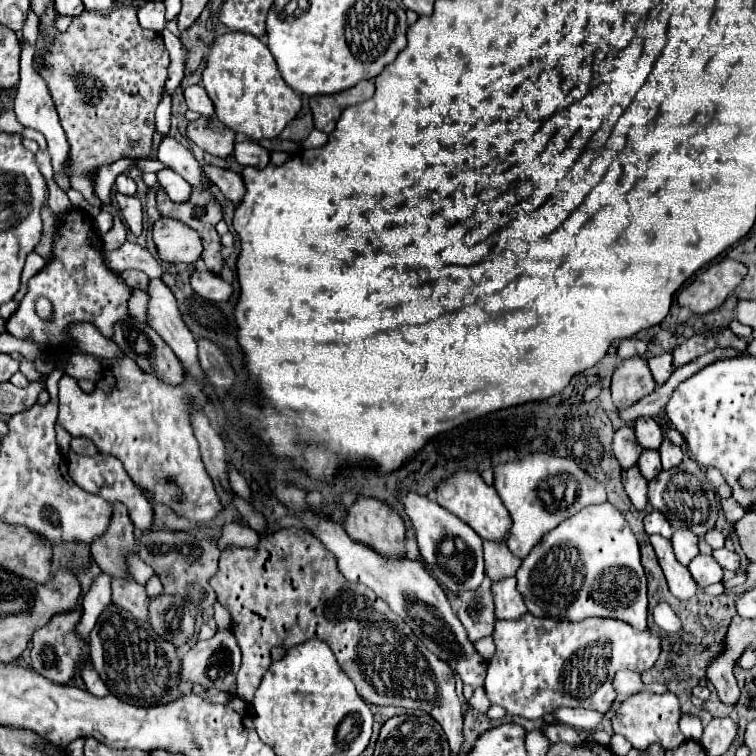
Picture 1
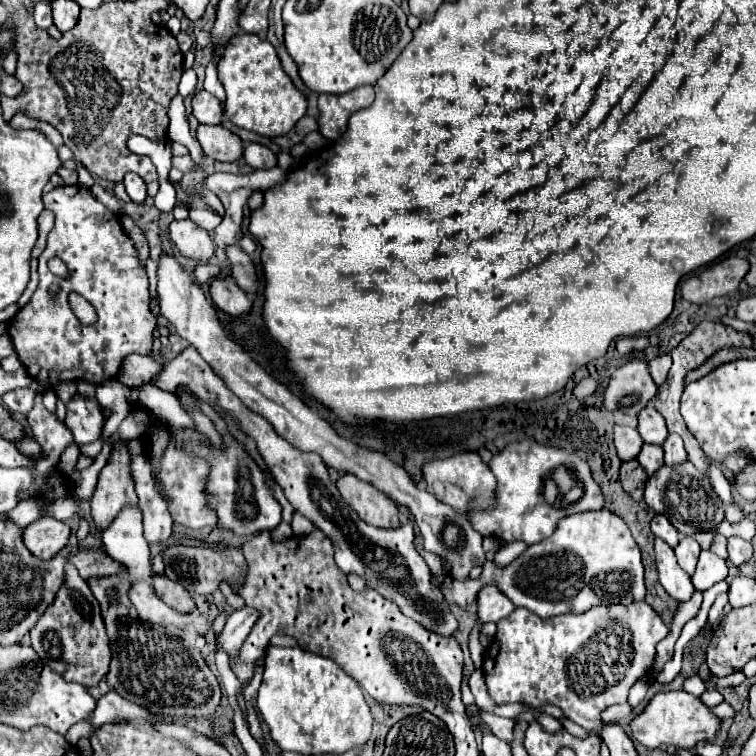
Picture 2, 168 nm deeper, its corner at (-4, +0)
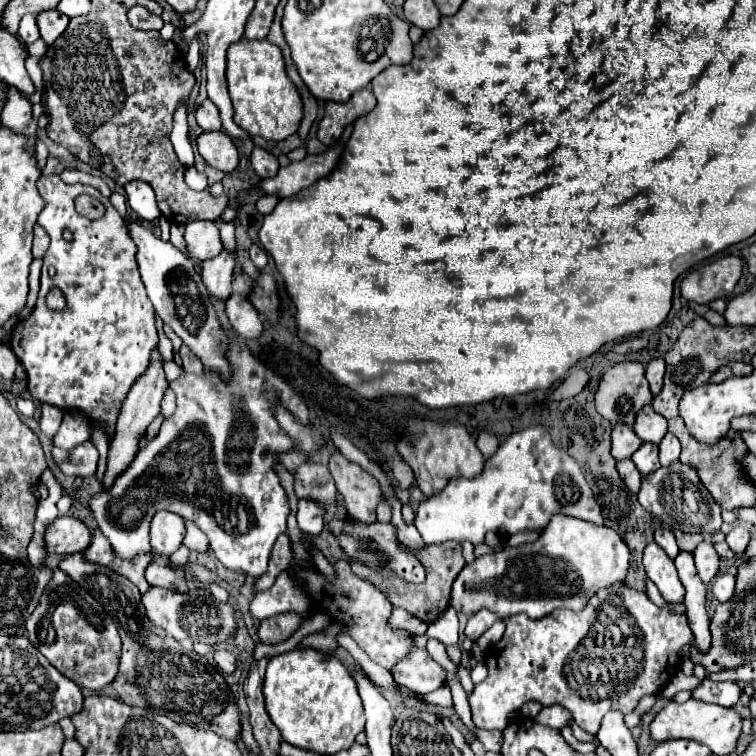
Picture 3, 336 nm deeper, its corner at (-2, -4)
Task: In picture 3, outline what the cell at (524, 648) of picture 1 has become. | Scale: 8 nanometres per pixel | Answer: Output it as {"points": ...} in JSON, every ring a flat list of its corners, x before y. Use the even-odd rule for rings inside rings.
{"points":[[625,584,609,586,609,588,599,590,599,592,587,602,587,606,585,606,583,610,579,610,579,612,555,610,555,612,551,612,551,614,539,618,539,620,531,620,531,618,527,618,525,614,515,614,515,616,509,616,509,618,505,620,505,624,507,624,507,630,505,630,503,638,501,638,501,640,493,646,493,650,489,650,489,654,485,656,485,664,487,664,489,674,487,674,487,678,485,678,481,684,475,686,473,694,469,696,469,704,471,704,471,712,473,712,473,722,475,722,479,728,485,728,485,730,503,730,503,728,507,726,507,716,509,716,511,712,517,712,517,710,519,710,523,704,527,704,527,702,539,702,541,706,561,704,563,708,567,708,567,710,571,712,571,716,575,718,575,722,577,722,585,732,597,734,599,724,601,724,601,718,603,718,609,710,619,710,619,712,623,712,623,714,629,714,629,712,633,712,633,708,637,706,637,700,639,700,639,698,643,698,643,696,647,696,647,694,655,694,659,688,663,688,663,686,669,682,669,678,679,670,679,654,677,654,677,652,681,650,683,644,687,644,687,642,693,638,691,628,689,628,685,616,673,616,671,612,667,612,667,610,655,606,655,604,647,598,647,594,635,592,635,590,627,588],[611,600,621,600,621,608,617,610,617,614,611,614,609,620,601,620,601,606,605,606,605,604,611,602]]}

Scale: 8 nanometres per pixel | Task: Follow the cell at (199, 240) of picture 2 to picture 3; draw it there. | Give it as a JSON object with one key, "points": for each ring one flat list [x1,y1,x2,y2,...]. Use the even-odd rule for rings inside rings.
{"points":[[195,220,185,224,185,242,187,242,187,252,195,260,207,260,215,258,221,250,221,238,219,238,219,228,211,220]]}

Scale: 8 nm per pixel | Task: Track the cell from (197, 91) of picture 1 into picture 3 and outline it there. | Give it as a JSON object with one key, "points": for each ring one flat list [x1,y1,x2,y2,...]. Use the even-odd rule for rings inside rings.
{"points":[[207,98,203,100,197,110,195,110,195,118,197,118,197,124,209,132,209,130,221,130,221,118,219,118,219,110,217,106]]}

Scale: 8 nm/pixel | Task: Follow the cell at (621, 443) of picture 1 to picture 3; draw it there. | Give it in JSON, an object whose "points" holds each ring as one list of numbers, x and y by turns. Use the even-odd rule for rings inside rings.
{"points":[[615,424,613,428,613,444,611,444,611,456,615,460,625,460,625,458,631,458,633,452,643,444,637,434,633,434,633,430,625,424]]}

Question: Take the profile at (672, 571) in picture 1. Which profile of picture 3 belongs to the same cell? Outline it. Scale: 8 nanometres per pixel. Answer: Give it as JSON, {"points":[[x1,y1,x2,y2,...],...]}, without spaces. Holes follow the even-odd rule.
{"points":[[655,542,647,544,645,554,643,554,643,566,647,576,655,582,655,586,659,588,661,596,667,602,683,602,685,594,683,594,683,584,679,582,677,570,673,560,663,552,663,548]]}

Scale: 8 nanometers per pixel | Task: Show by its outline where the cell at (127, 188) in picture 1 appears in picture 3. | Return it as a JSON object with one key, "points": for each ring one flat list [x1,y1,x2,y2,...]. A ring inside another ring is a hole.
{"points":[[133,180,125,184,127,204,129,208,143,220,155,220,159,218,159,208,155,204,153,188,143,180]]}

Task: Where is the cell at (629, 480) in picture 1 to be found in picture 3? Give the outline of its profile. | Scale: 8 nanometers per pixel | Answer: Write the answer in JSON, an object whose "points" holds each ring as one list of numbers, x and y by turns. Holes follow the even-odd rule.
{"points":[[623,460,623,462,617,462,617,470,625,482,625,486,629,488,629,492,637,494,639,488,641,488,641,474,637,472,633,460]]}

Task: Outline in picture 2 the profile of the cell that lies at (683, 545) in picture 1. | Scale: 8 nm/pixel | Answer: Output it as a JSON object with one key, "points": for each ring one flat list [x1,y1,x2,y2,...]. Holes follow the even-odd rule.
{"points":[[681,538,679,546,675,548,675,556,677,556,677,562,679,566,689,574,693,576,693,570,695,570,695,564,697,564,697,558,699,558,699,544,693,540,693,538]]}

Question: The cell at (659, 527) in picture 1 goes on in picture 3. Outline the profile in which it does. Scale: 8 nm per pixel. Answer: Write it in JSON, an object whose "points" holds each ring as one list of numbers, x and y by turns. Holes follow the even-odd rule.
{"points":[[661,524,661,526,655,530,655,542,667,552,669,558,675,558,675,556,679,554,679,546,677,546,675,534,673,534,673,530,671,530,669,526,663,526,663,524]]}

